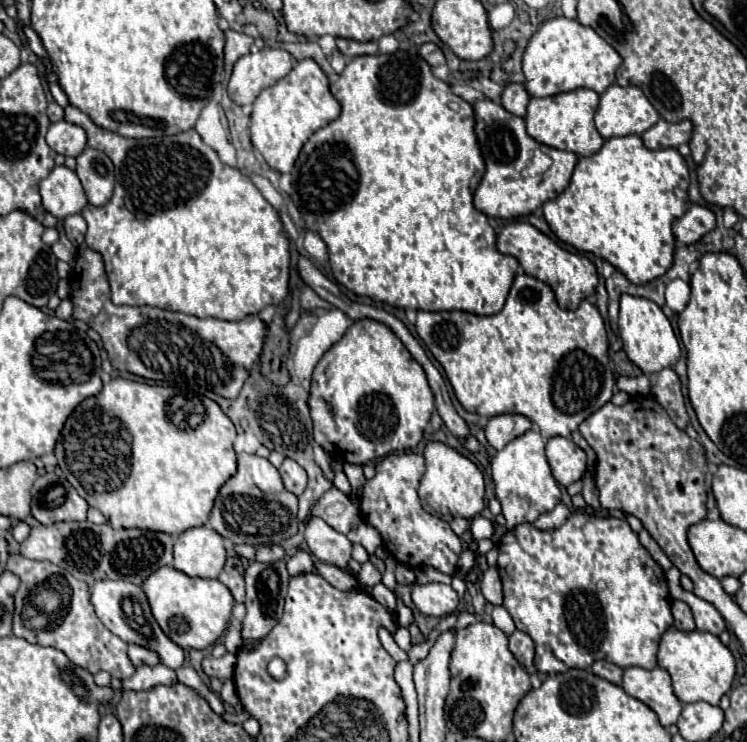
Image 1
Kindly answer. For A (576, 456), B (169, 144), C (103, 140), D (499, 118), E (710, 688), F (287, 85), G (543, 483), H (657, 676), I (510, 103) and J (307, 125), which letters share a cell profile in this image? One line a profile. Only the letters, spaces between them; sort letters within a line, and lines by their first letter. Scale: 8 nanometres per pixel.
A
B C
D
E
F J
G
H
I

